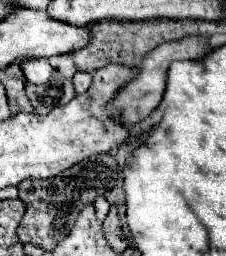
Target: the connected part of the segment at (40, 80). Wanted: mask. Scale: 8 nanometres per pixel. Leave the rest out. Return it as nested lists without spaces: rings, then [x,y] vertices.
[[[38,58],[22,60],[20,68],[22,68],[26,80],[32,84],[46,84],[52,74],[52,66],[48,64],[48,60],[38,60]]]

